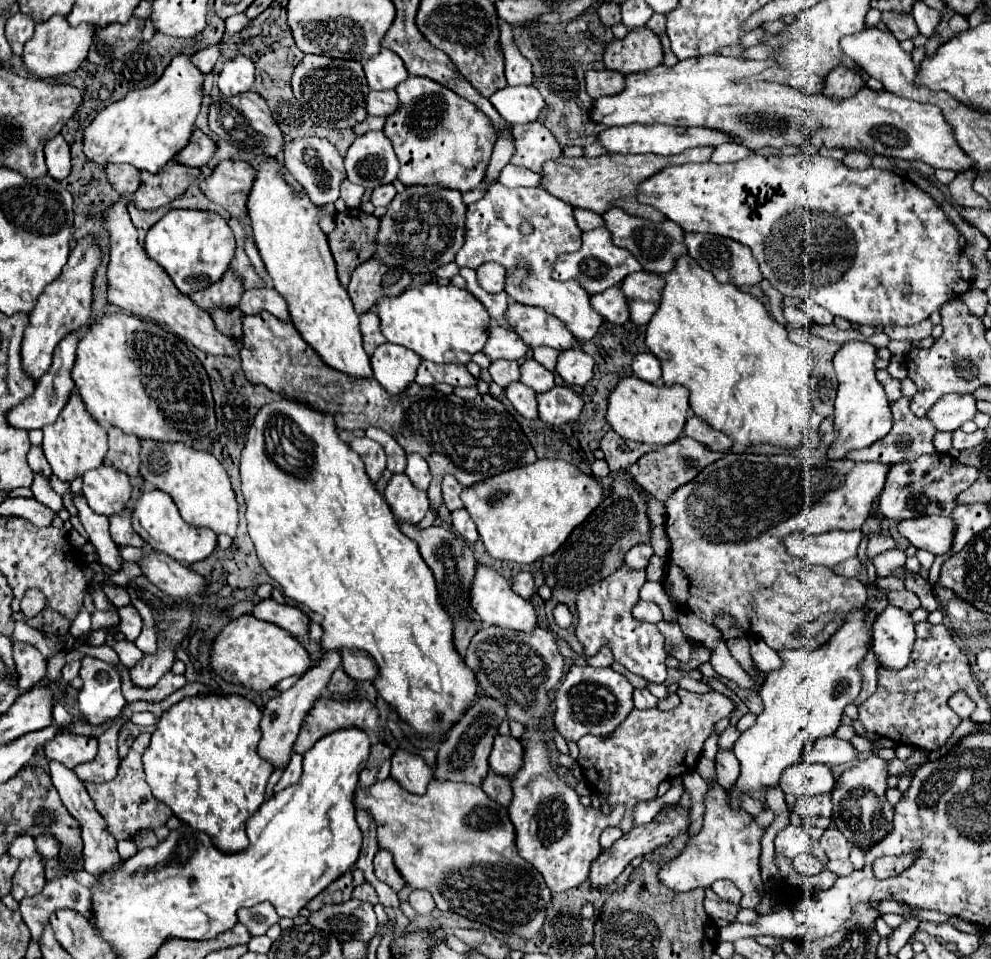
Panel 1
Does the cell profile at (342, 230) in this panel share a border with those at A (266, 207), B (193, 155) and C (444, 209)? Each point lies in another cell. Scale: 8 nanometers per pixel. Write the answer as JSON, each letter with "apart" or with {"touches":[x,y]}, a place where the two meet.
{"A":{"touches":[335,262]},"B":"apart","C":{"touches":[376,237]}}

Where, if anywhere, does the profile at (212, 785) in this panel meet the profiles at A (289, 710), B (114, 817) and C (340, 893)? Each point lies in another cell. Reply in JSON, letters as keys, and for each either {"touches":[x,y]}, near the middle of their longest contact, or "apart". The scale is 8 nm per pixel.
{"A":{"touches":[260,742]},"B":{"touches":[148,782]},"C":"apart"}

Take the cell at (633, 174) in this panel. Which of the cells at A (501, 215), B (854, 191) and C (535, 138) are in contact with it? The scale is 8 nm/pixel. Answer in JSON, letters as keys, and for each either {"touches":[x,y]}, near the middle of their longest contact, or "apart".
{"A":{"touches":[557,197]},"B":{"touches":[656,173]},"C":{"touches":[549,161]}}

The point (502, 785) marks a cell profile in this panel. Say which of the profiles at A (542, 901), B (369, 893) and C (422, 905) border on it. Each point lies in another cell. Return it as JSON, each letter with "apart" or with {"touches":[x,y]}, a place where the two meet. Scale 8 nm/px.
{"A":{"touches":[492,798]},"B":"apart","C":"apart"}

